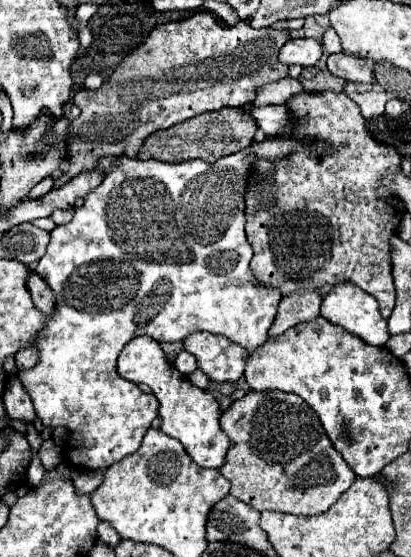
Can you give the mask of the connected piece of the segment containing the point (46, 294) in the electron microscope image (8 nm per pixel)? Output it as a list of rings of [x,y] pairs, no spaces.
[[[31,272],[27,276],[27,288],[31,292],[31,298],[35,302],[35,306],[41,310],[41,312],[47,312],[51,314],[53,308],[55,308],[55,294],[51,292],[51,288],[47,286],[47,282],[37,274],[37,272]]]

